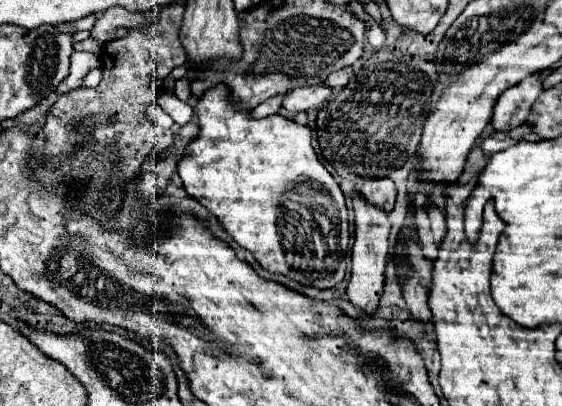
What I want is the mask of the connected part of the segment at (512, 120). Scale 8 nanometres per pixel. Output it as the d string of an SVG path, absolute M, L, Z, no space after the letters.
M540 73L528 75L520 85L506 89L496 103L492 125L496 131L508 131L516 125L526 123L528 113L532 113L532 105L544 91L544 79Z

